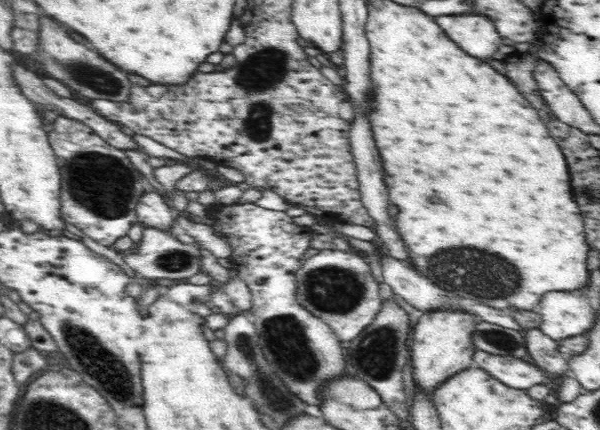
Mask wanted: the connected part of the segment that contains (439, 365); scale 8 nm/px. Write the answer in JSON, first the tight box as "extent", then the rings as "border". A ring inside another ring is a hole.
{"extent":[409,309,476,395],"border":[[[460,309],[425,311],[419,317],[418,323],[412,328],[409,346],[412,376],[423,393],[432,395],[433,391],[446,383],[453,375],[474,366],[475,349],[471,334],[476,319],[476,315],[471,311],[460,311]]]}

